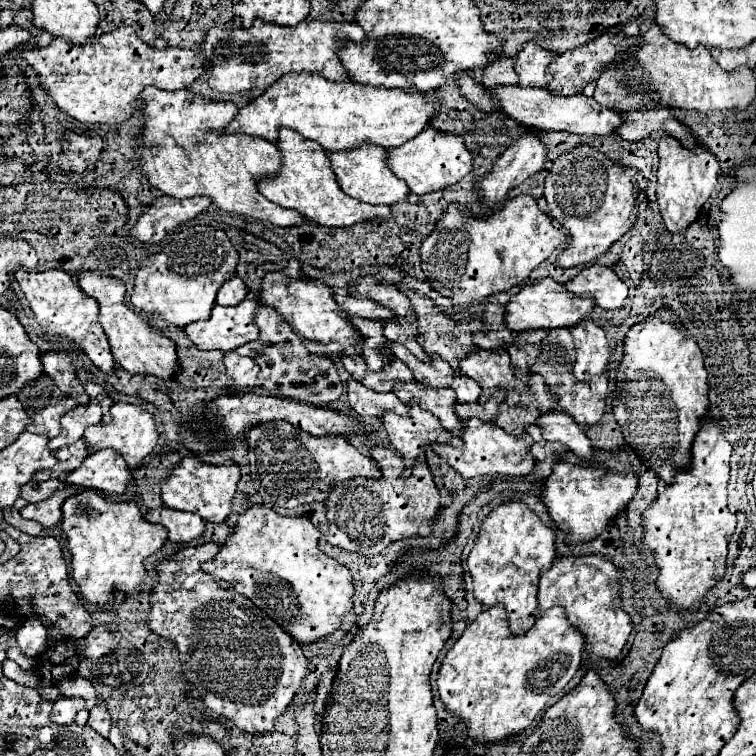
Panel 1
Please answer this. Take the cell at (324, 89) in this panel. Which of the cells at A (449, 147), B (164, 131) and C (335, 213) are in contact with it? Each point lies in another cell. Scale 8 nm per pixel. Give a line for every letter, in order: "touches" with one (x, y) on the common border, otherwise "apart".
A: touches (409, 139)
B: touches (244, 132)
C: touches (301, 134)

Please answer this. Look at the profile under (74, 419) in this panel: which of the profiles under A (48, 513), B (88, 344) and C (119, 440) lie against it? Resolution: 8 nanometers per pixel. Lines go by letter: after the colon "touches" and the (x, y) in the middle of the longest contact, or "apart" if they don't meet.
A: apart
B: apart
C: touches (89, 425)

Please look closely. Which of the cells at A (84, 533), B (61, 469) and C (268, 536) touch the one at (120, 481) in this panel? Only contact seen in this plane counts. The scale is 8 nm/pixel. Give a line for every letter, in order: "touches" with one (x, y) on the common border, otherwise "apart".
A: touches (96, 489)
B: touches (76, 468)
C: apart

